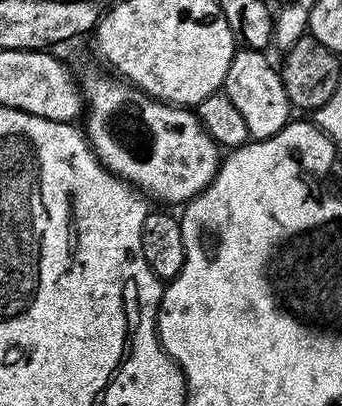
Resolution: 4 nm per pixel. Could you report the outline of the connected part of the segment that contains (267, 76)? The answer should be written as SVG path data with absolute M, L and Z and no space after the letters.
M234 50L233 60L227 69L223 92L235 105L249 130L250 140L275 137L291 121L291 104L287 89L281 80L280 70L268 59L265 51Z

